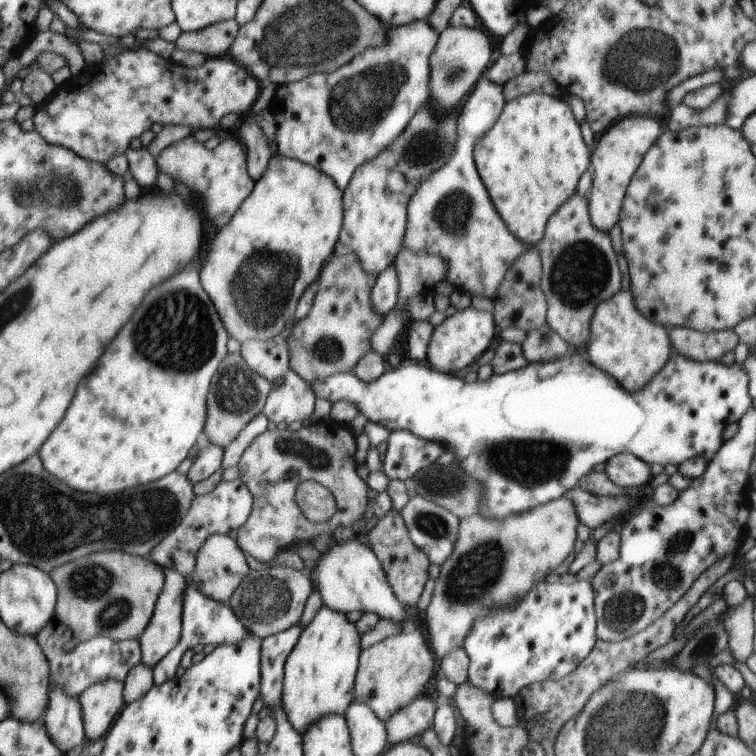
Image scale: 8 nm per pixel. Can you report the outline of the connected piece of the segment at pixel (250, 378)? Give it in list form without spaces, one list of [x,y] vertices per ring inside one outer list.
[[[228,352],[224,361],[220,364],[218,372],[212,378],[207,395],[207,418],[203,431],[210,444],[220,446],[222,449],[226,448],[228,444],[232,444],[232,440],[236,440],[238,434],[242,432],[242,428],[250,420],[254,420],[258,414],[263,413],[270,390],[270,382],[248,367],[241,356],[241,352]]]

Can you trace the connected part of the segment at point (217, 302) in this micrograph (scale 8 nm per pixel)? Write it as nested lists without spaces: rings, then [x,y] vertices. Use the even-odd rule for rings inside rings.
[[[284,156],[271,158],[258,182],[252,182],[252,193],[236,210],[234,217],[216,234],[210,248],[204,247],[206,260],[200,270],[200,284],[226,328],[228,336],[244,344],[248,340],[276,338],[282,330],[294,326],[295,310],[306,288],[319,278],[321,268],[338,251],[335,247],[343,226],[343,192],[332,178],[320,170]]]

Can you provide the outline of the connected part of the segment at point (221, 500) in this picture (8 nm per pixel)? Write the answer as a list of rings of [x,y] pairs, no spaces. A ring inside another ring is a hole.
[[[240,478],[232,482],[221,481],[209,494],[196,495],[186,516],[178,528],[164,538],[150,552],[150,559],[162,568],[174,568],[181,576],[190,579],[196,566],[196,552],[210,534],[230,534],[248,520],[253,508],[253,499]]]

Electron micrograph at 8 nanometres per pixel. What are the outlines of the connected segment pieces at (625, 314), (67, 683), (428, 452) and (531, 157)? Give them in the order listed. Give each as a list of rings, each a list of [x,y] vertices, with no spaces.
[[[620,290],[594,310],[590,336],[585,344],[588,346],[590,362],[610,374],[613,381],[627,392],[644,390],[644,386],[662,372],[664,364],[674,353],[669,329],[644,318],[636,310],[628,290]]]
[[[54,618],[49,621],[35,636],[38,646],[42,648],[50,668],[50,684],[60,686],[64,694],[79,698],[90,686],[116,680],[124,683],[128,672],[142,661],[138,639],[114,641],[98,636],[90,641],[79,641],[73,638],[70,628]]]
[[[408,430],[391,432],[388,450],[384,456],[383,472],[389,480],[412,478],[423,468],[429,467],[443,454],[444,444],[434,440],[422,440]]]
[[[543,93],[526,94],[507,102],[504,109],[501,111],[497,122],[492,126],[492,129],[489,132],[486,132],[484,137],[480,138],[480,140],[476,142],[476,146],[474,146],[473,150],[473,160],[478,175],[488,192],[489,198],[497,214],[502,218],[502,221],[508,230],[516,236],[518,240],[526,244],[526,246],[535,246],[540,242],[540,240],[542,240],[548,220],[552,217],[552,214],[555,214],[560,209],[560,206],[564,205],[564,202],[568,202],[568,198],[572,198],[572,196],[574,196],[577,192],[577,186],[581,176],[591,166],[590,148],[588,148],[588,146],[586,146],[586,142],[584,142],[581,126],[576,121],[576,118],[574,118],[574,114],[572,113],[570,106],[564,102],[562,98],[553,98],[552,96]]]

